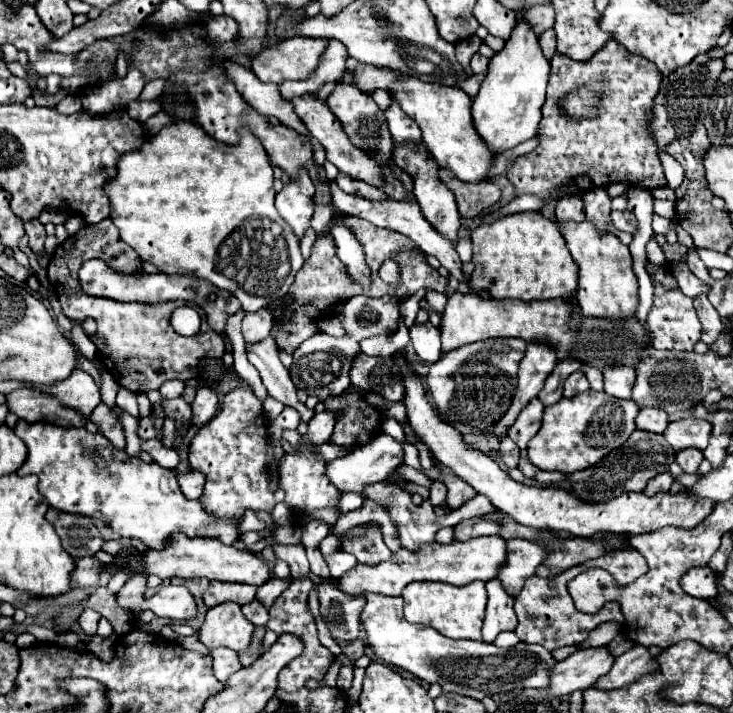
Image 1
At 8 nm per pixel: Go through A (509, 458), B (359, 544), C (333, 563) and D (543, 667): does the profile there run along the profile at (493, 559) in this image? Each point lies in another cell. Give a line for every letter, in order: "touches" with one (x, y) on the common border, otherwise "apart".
A: apart
B: touches (377, 563)
C: touches (348, 571)
D: touches (382, 594)

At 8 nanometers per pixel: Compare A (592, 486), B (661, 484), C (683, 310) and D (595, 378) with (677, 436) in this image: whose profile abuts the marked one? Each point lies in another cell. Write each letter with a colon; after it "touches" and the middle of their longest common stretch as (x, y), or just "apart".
A: touches (668, 442)
B: apart
C: apart
D: apart

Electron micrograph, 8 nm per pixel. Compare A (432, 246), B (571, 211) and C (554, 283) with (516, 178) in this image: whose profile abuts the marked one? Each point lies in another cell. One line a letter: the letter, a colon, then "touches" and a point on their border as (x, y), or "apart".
A: apart
B: touches (556, 209)
C: touches (545, 218)

